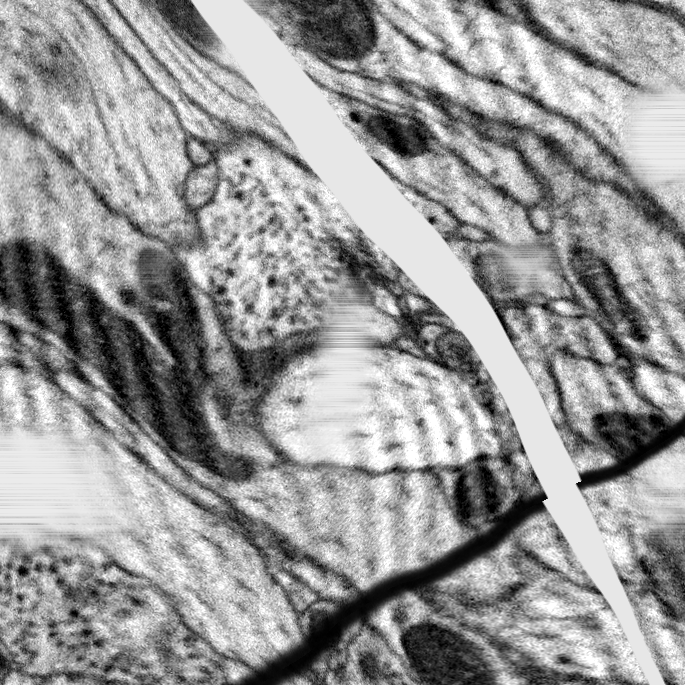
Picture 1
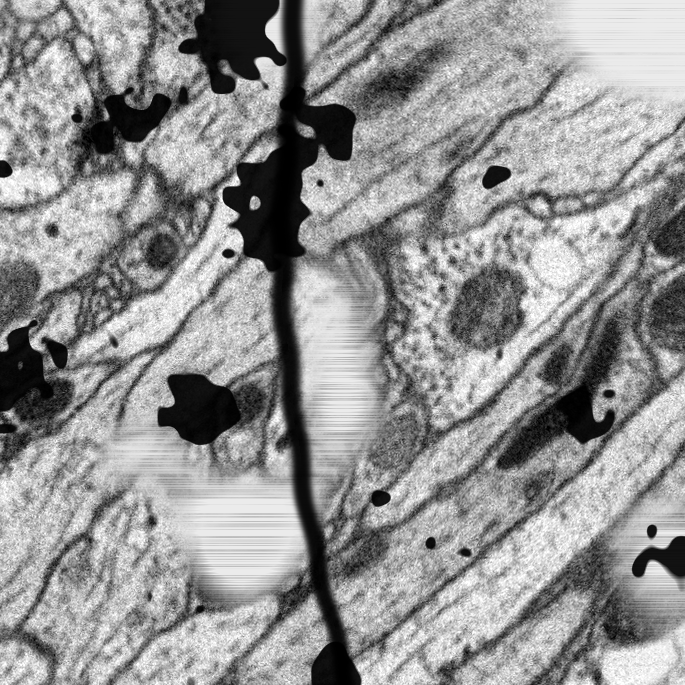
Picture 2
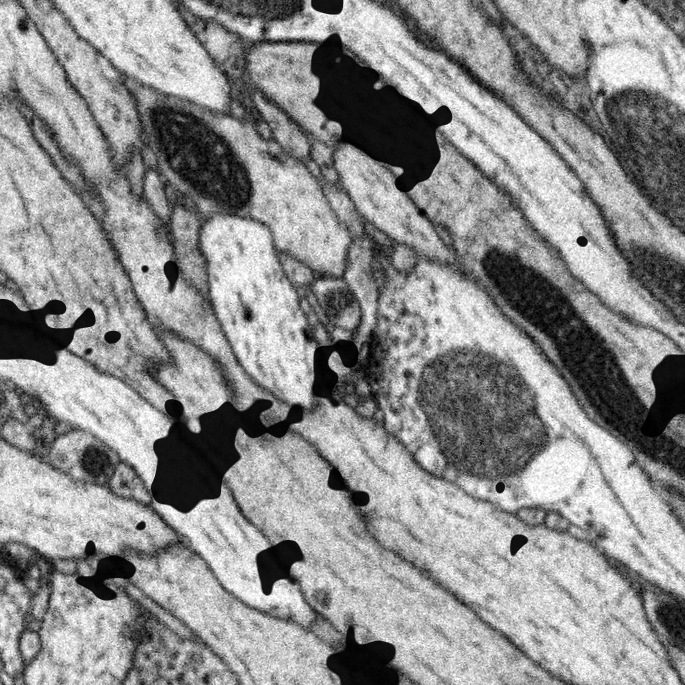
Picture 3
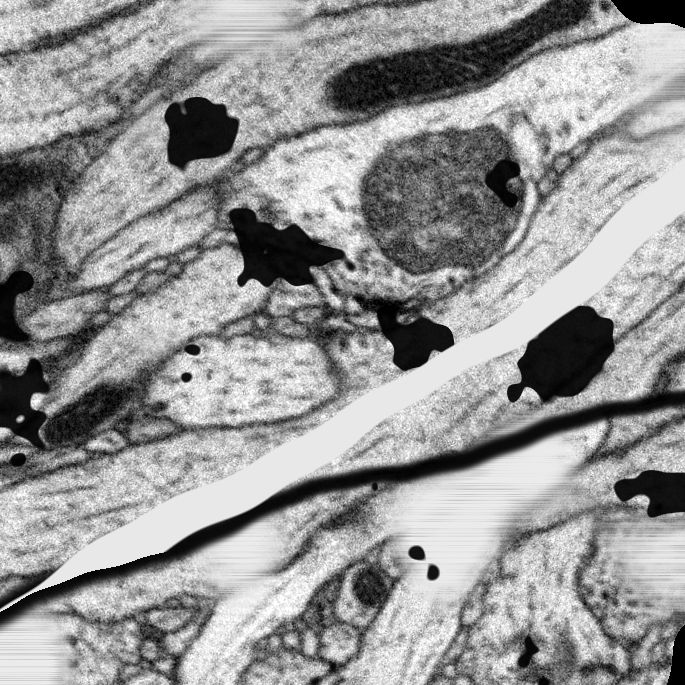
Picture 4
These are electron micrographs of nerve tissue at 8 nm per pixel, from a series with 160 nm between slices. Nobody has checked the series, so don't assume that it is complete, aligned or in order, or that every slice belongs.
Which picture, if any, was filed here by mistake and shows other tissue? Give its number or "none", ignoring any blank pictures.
none

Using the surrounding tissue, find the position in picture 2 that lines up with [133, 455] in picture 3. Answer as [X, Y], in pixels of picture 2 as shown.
[190, 256]

